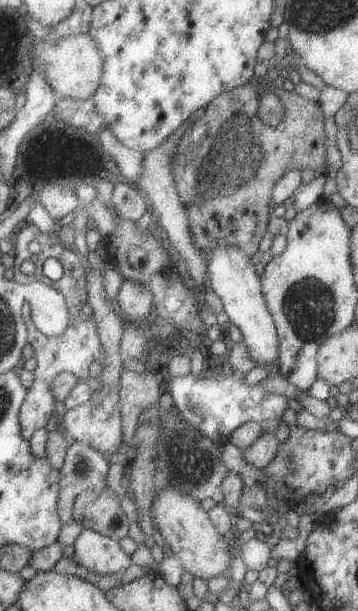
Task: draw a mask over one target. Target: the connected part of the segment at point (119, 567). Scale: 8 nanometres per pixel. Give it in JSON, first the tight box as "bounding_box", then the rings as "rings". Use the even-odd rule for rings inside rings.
{"bounding_box":[74,529,133,574],"rings":[[[87,529],[76,538],[74,560],[96,574],[119,574],[133,564],[118,539]]]}

